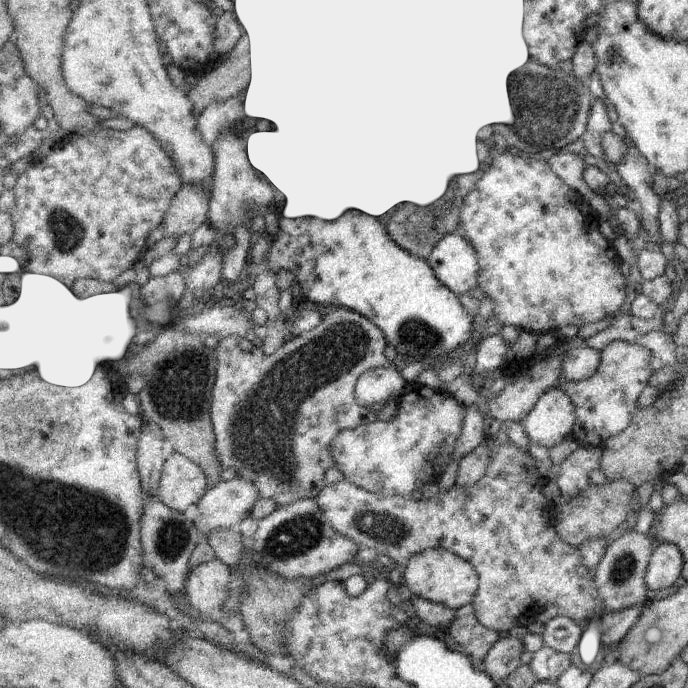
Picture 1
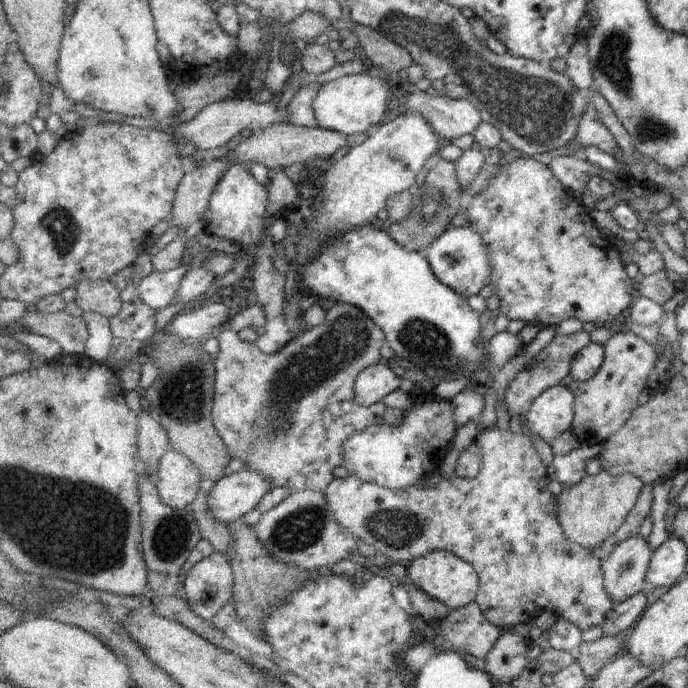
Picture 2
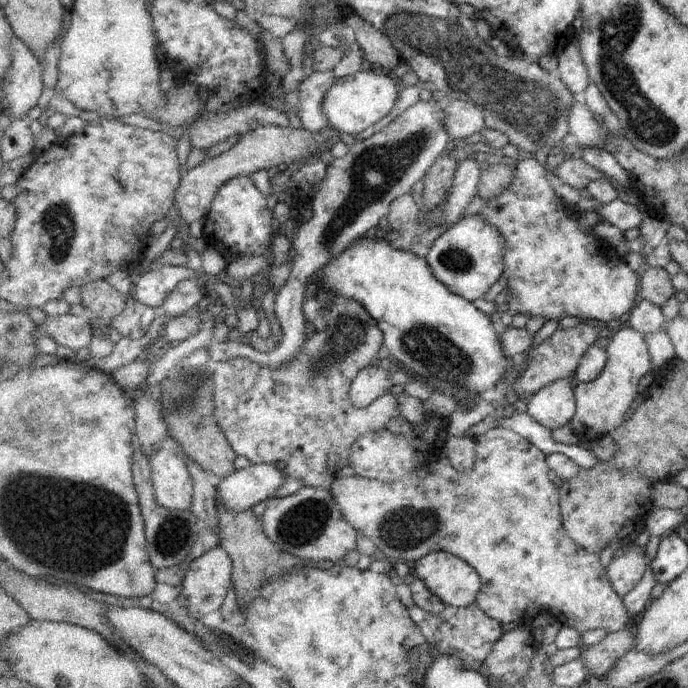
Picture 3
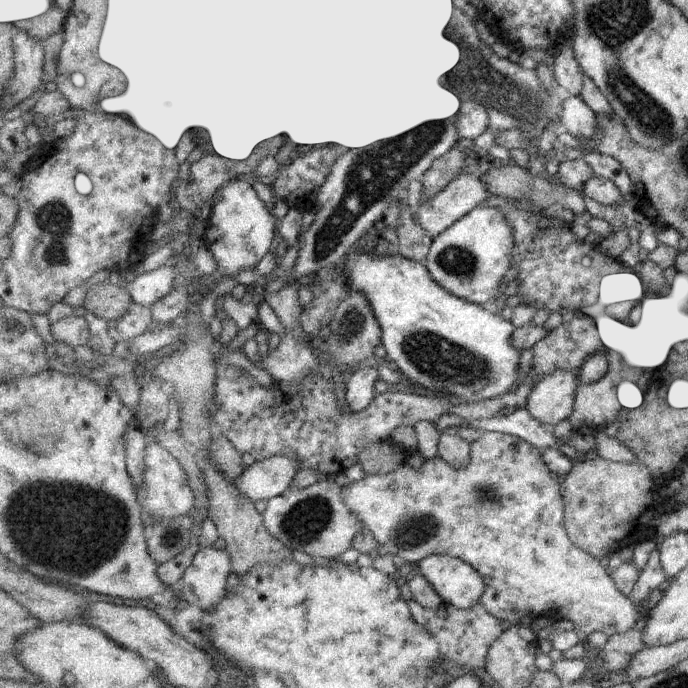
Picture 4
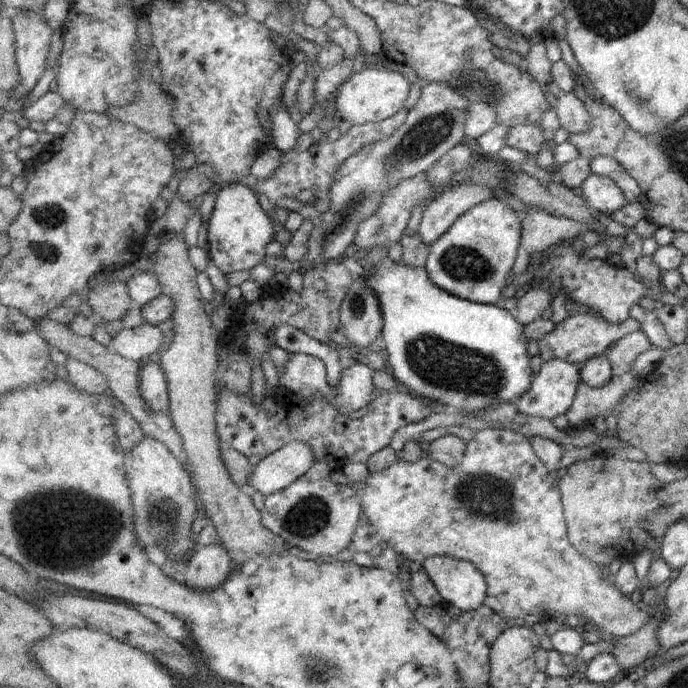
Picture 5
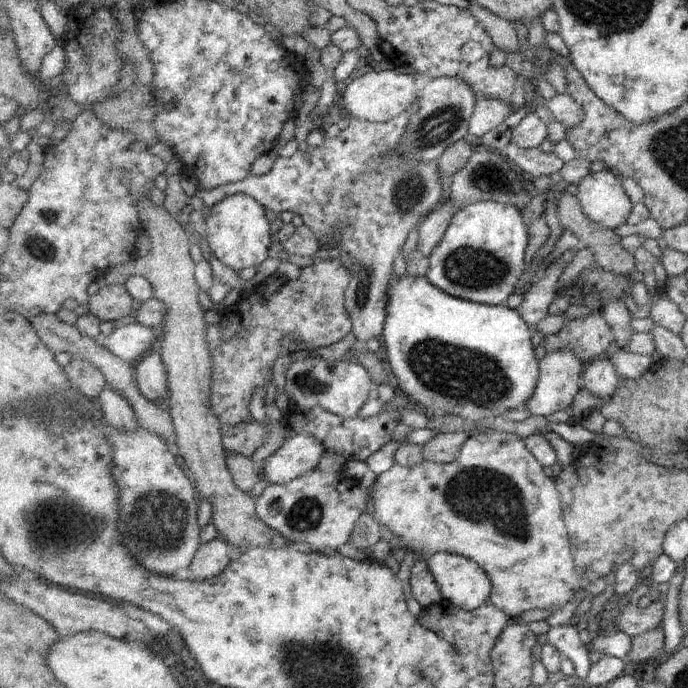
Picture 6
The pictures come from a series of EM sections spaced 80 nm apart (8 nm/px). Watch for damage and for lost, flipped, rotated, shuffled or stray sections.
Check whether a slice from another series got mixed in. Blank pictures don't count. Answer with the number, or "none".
none

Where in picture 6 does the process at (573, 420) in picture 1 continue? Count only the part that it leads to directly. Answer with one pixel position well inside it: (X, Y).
(559, 377)

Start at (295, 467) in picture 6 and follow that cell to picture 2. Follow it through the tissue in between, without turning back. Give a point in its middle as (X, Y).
(232, 499)

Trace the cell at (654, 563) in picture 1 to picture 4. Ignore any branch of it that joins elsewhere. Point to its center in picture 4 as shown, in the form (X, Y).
(677, 551)

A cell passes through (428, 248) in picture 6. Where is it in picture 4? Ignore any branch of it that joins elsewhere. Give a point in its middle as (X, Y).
(467, 193)

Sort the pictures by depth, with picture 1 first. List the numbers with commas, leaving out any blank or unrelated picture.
1, 2, 3, 4, 5, 6

